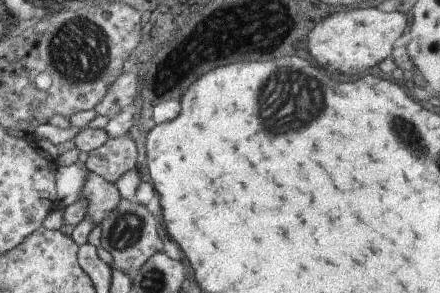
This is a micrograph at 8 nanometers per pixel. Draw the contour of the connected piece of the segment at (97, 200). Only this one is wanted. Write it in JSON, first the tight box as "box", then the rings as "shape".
{"box":[79,172,120,225],"shape":[[[89,172],[85,180],[83,190],[79,198],[89,199],[85,215],[89,215],[95,225],[100,224],[100,220],[110,211],[118,202],[120,196],[113,183],[106,181],[104,178]]]}

